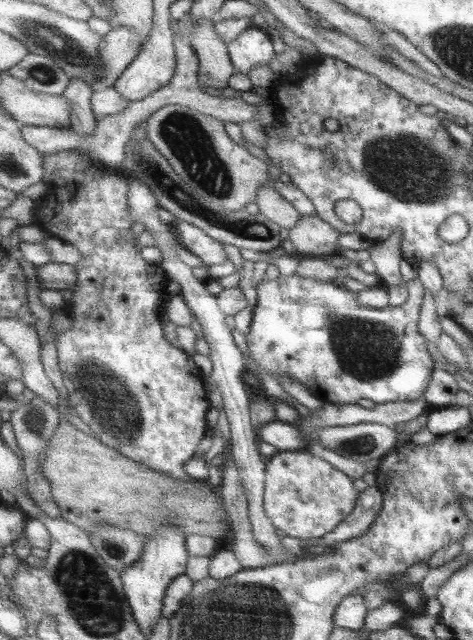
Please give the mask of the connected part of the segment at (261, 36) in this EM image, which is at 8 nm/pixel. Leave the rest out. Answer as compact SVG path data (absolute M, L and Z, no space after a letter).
M256 26L244 30L228 47L237 72L245 75L257 65L270 65L276 55L270 31Z

